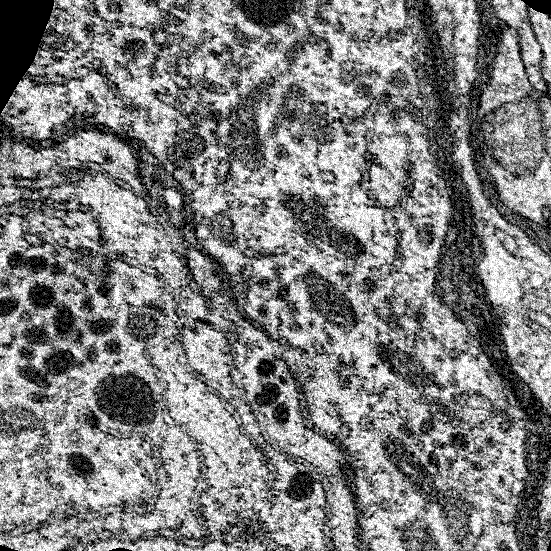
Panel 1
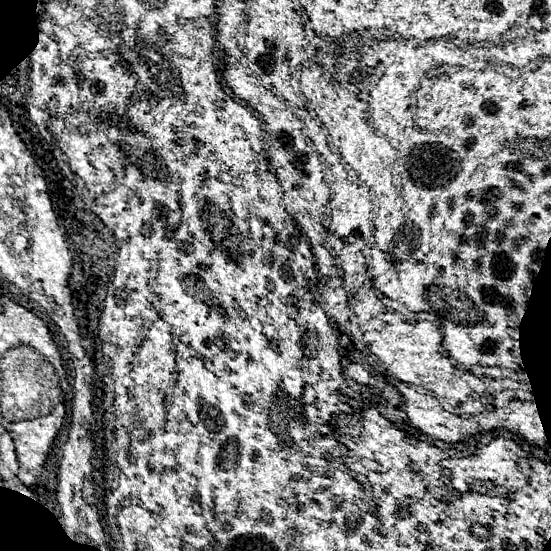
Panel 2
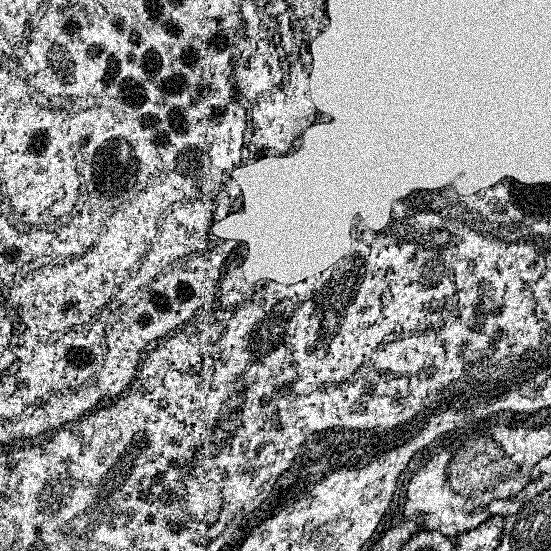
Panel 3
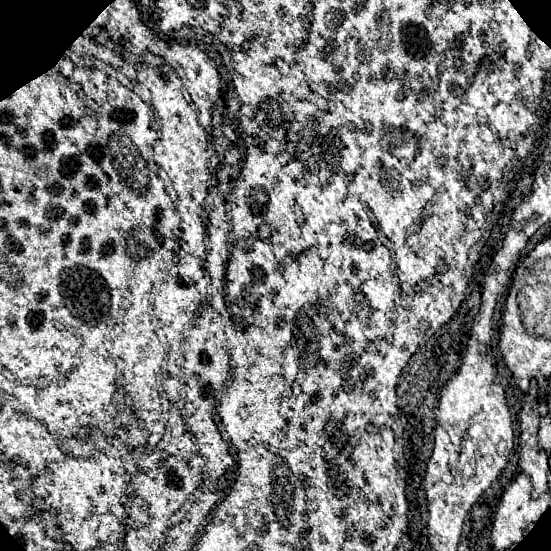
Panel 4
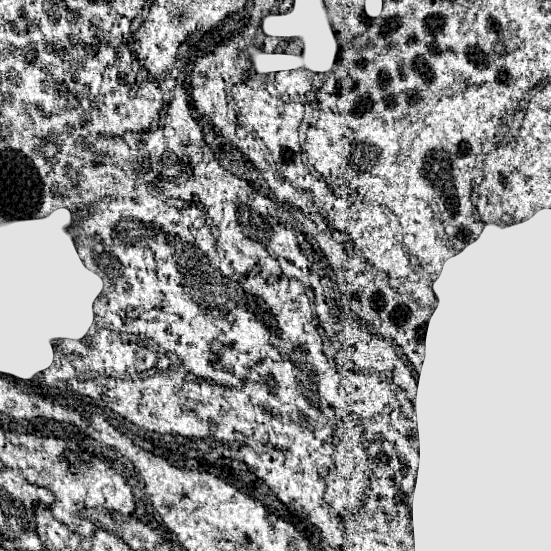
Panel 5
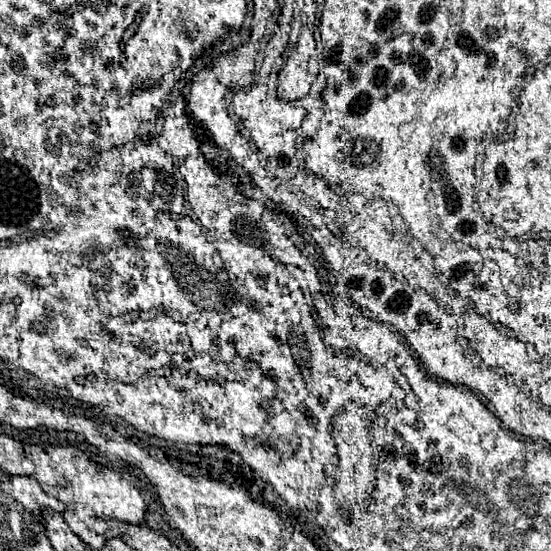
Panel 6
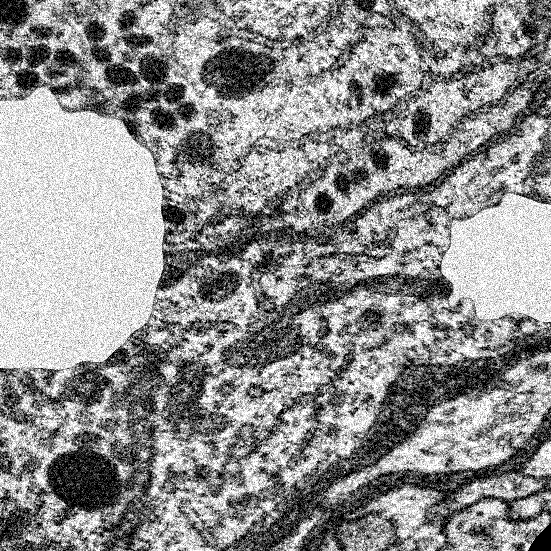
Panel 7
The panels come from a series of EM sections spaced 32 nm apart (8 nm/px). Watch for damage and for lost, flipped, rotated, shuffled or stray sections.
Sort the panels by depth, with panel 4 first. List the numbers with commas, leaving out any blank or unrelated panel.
4, 2, 1, 3, 7, 5, 6

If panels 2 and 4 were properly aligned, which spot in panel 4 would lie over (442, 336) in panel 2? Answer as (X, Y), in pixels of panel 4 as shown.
(152, 146)

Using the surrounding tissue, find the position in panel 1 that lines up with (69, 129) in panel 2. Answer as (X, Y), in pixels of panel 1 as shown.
(485, 401)

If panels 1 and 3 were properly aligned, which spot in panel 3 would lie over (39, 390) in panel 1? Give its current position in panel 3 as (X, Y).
(99, 81)

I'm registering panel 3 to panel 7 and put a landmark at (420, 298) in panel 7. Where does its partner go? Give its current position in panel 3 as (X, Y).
(240, 420)

